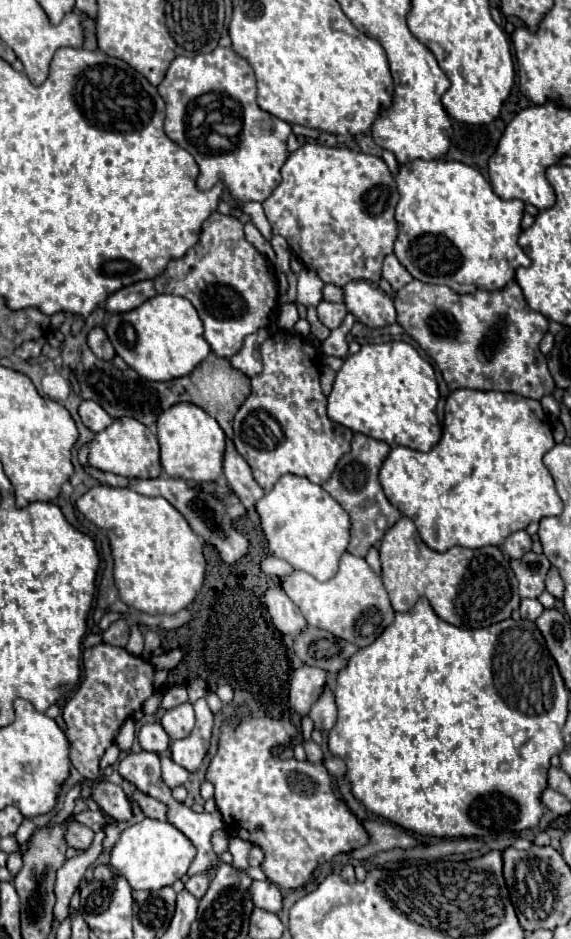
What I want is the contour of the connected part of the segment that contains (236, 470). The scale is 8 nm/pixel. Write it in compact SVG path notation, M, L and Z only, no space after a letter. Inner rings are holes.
M234 446L226 448L222 466L224 466L224 476L230 488L234 490L234 494L242 500L246 508L254 506L264 496L264 490L256 484L248 462L234 450Z

